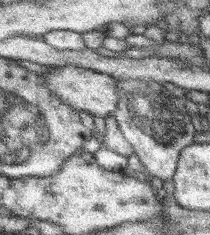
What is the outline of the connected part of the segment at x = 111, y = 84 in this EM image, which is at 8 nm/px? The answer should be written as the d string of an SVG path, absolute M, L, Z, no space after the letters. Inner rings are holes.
M78 65L51 66L43 76L47 78L47 87L53 90L66 104L78 111L87 111L95 117L112 116L121 101L119 95L119 79L111 74Z

